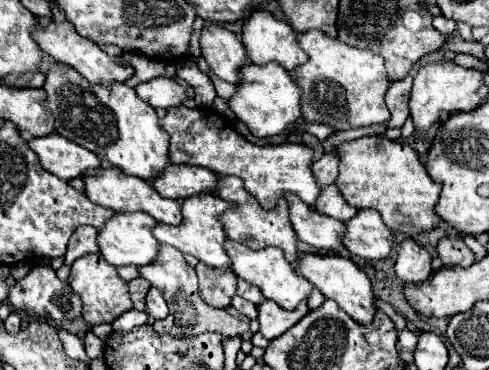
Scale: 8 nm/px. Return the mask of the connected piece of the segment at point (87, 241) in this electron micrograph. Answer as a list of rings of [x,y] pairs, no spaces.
[[[81,226],[73,232],[67,246],[67,254],[65,254],[65,264],[73,264],[77,258],[87,254],[99,254],[97,228],[93,226]]]

